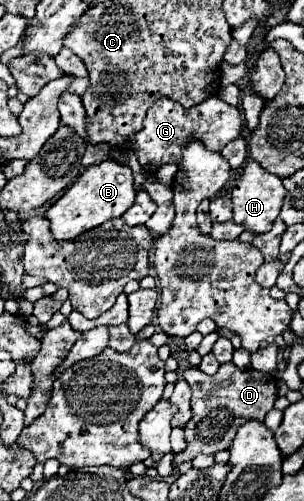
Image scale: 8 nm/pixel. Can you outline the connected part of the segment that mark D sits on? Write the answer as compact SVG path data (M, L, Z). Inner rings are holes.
M233 362L221 364L215 376L207 376L199 368L189 368L183 378L193 388L191 410L193 418L185 424L185 442L187 448L173 458L173 468L183 462L191 462L199 454L217 454L227 450L241 424L249 420L263 422L265 414L273 408L277 400L277 382L271 374L261 374L257 370L237 370Z

